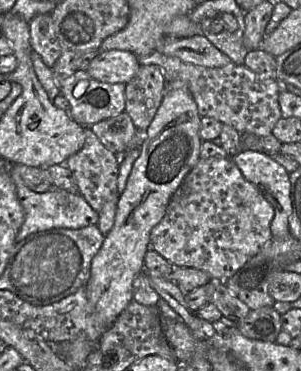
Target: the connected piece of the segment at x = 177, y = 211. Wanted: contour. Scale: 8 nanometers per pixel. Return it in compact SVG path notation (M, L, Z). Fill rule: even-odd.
M230 157L200 158L170 199L162 220L150 236L150 248L175 268L192 267L205 271L212 281L225 282L257 255L272 238L274 208L258 188L247 181Z

